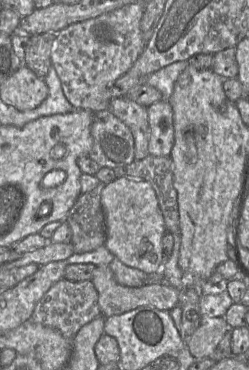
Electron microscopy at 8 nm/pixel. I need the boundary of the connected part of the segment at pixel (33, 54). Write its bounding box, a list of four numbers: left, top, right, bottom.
[24,32,57,79]

